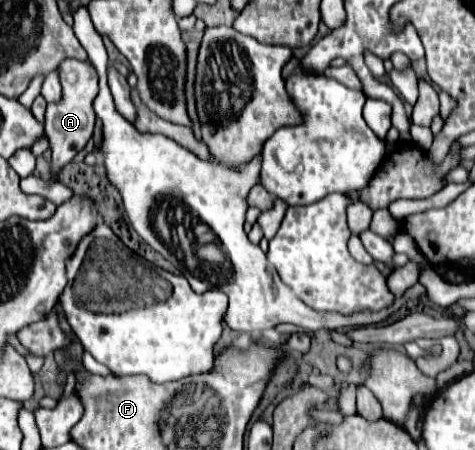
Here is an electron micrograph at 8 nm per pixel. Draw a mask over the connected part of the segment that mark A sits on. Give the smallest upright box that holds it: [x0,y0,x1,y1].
[45,60,97,172]

